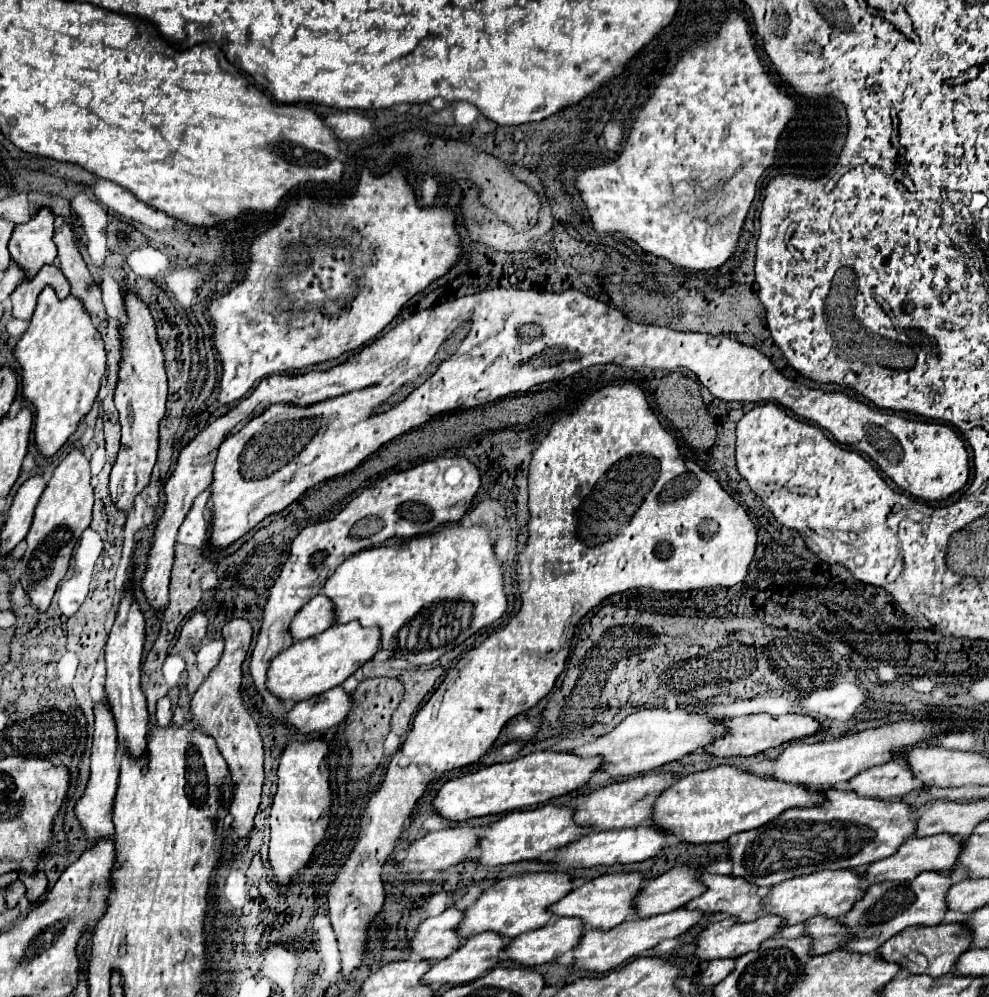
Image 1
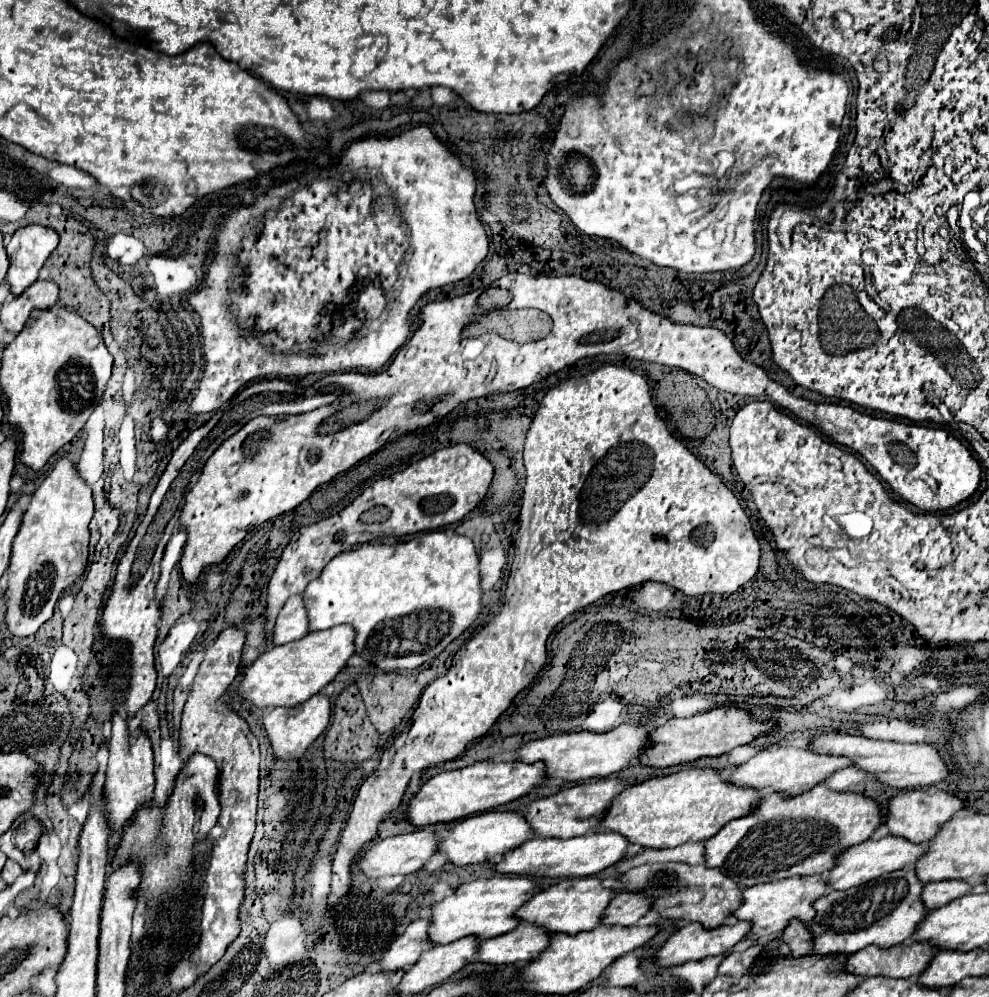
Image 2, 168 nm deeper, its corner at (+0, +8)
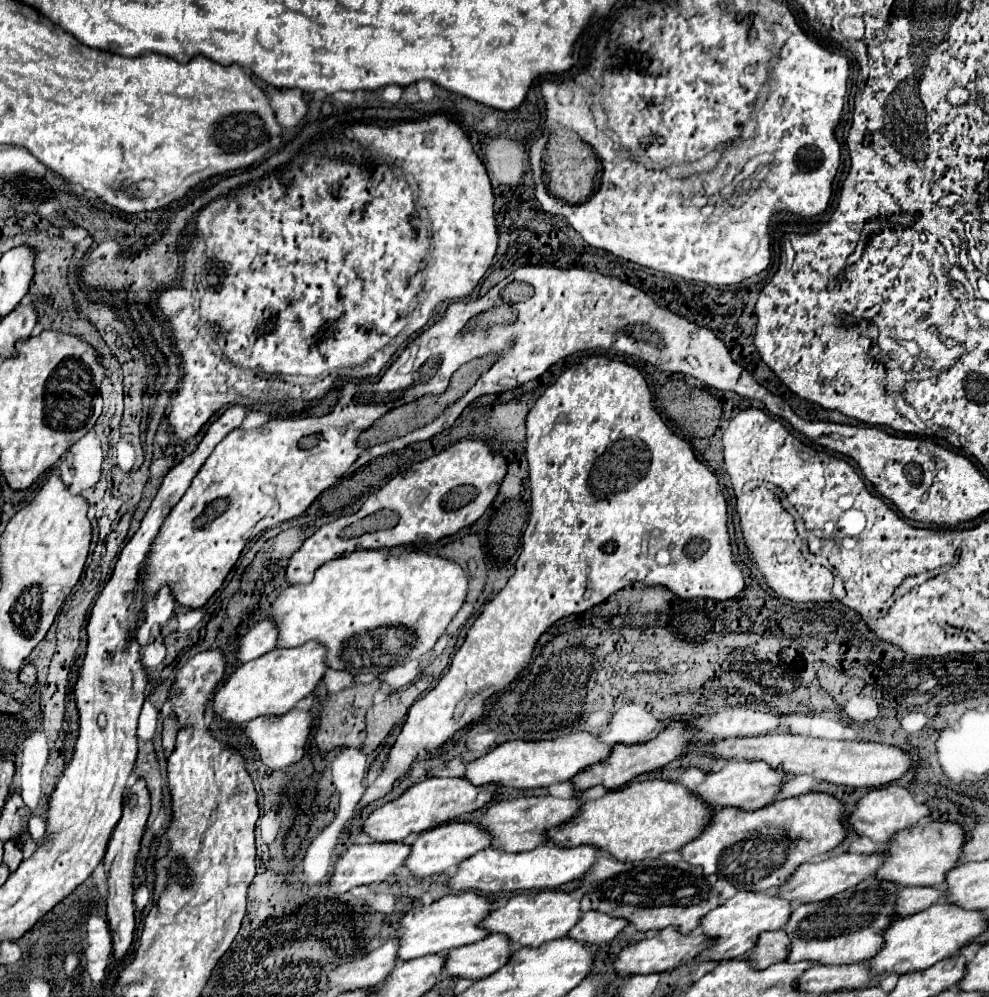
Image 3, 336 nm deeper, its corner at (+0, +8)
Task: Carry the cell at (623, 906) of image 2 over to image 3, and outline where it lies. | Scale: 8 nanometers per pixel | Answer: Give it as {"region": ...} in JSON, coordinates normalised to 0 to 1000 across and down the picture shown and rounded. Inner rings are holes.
{"region":[[[597,913],[588,917],[586,925],[574,935],[574,939],[586,945],[595,945],[599,949],[607,949],[609,945],[617,945],[633,929],[635,929],[635,923],[627,923],[623,919]]]}

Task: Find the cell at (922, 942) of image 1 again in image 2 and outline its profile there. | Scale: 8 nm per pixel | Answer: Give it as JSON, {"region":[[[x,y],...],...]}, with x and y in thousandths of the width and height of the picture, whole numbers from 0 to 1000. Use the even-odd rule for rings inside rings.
{"region":[[[908,947],[906,951],[874,951],[861,959],[853,969],[866,979],[896,979],[896,981],[926,981],[946,955],[938,947]]]}

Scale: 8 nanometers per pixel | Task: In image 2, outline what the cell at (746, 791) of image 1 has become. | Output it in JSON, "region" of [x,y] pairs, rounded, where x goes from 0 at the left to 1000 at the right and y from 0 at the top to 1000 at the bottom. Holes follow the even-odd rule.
{"region":[[[698,770],[684,776],[657,780],[629,792],[611,816],[607,832],[625,835],[635,845],[649,851],[684,851],[694,845],[710,845],[720,841],[738,822],[754,818],[764,802],[768,802],[768,794],[740,790],[740,786],[732,786],[730,778],[720,770]]]}

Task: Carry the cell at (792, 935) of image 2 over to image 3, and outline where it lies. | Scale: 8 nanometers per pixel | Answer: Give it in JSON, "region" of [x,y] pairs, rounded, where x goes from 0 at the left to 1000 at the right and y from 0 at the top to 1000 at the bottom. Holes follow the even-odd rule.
{"region":[[[793,933],[770,935],[762,955],[758,957],[758,965],[762,967],[762,971],[777,971],[777,967],[793,965],[797,961],[797,951],[799,943]]]}

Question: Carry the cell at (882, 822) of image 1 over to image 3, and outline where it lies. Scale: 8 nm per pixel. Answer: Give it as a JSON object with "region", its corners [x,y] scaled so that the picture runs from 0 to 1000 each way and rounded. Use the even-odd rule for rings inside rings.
{"region":[[[831,794],[811,796],[785,802],[764,814],[748,814],[746,810],[730,810],[722,816],[720,826],[708,841],[696,845],[688,855],[700,869],[710,869],[712,877],[724,877],[746,893],[787,893],[801,875],[821,859],[835,857],[849,849],[855,841],[857,826],[855,806]]]}

